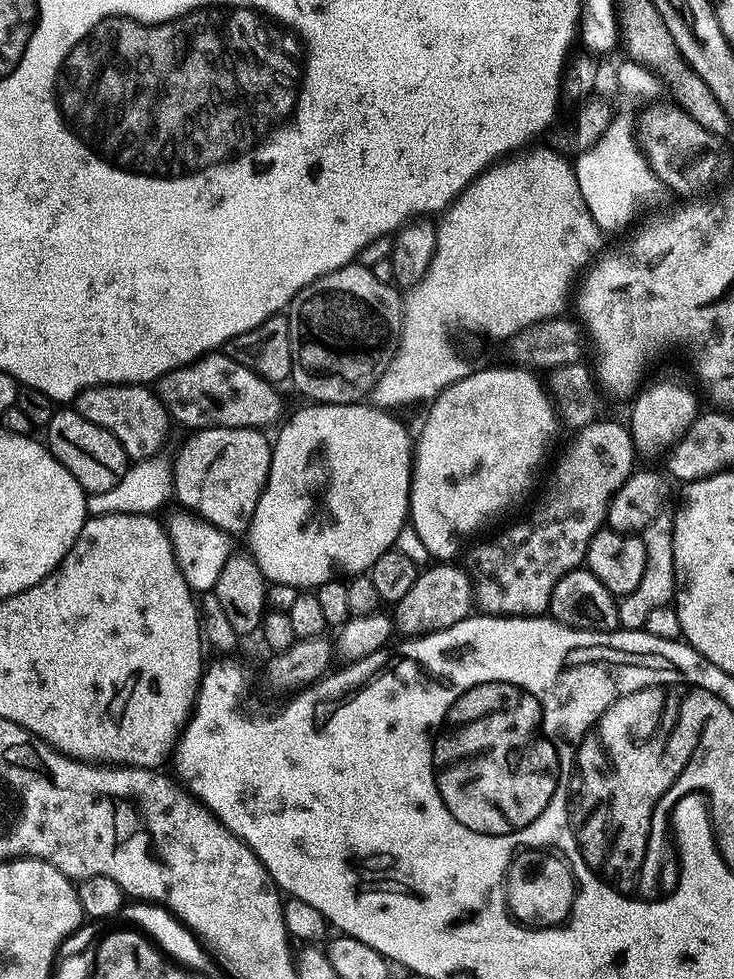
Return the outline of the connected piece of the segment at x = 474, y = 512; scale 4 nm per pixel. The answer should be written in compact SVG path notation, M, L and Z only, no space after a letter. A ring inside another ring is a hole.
M511 366L512 368L480 368L477 367L473 370L469 376L466 378L462 378L458 382L454 382L454 386L450 386L446 390L442 390L442 394L438 394L436 399L431 401L427 405L428 408L428 417L424 420L424 425L420 428L420 436L418 432L418 439L415 441L414 444L414 461L413 461L413 473L412 473L412 494L410 498L410 506L408 507L408 511L410 513L410 525L417 531L418 536L422 538L422 543L426 546L427 550L429 550L429 554L432 558L435 558L437 561L440 562L448 562L451 561L453 558L456 558L456 555L459 554L460 551L464 548L464 543L467 542L471 536L476 536L479 534L483 528L488 528L491 526L495 520L500 520L503 516L508 516L511 514L512 511L515 510L516 507L519 506L520 503L523 502L524 499L527 498L528 495L532 492L532 483L536 480L536 475L540 472L540 467L544 464L544 459L548 456L548 451L551 450L552 447L556 444L556 435L559 434L560 428L562 429L561 421L558 419L558 409L554 403L553 397L550 395L549 389L546 387L545 381L544 384L542 381L539 380L537 373L533 371L533 369L527 366Z

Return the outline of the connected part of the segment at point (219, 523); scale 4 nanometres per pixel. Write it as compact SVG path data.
M201 428L193 431L192 436L180 448L176 464L171 465L172 490L174 500L181 509L198 516L207 524L212 524L225 534L232 532L247 533L252 523L258 498L262 498L268 475L272 469L272 444L263 431L258 428Z

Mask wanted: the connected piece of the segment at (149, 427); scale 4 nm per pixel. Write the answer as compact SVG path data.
M138 384L91 388L74 401L76 411L82 414L94 426L102 426L102 430L110 430L114 438L126 450L129 461L141 462L155 457L156 452L164 444L168 436L170 417L164 404L151 387Z

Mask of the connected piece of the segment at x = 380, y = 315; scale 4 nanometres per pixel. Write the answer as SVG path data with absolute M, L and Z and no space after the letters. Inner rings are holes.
M353 262L318 278L302 289L286 309L292 351L290 384L305 396L305 401L318 404L359 404L367 401L396 357L400 331L404 329L401 293L392 284L378 282L371 267L360 263Z

